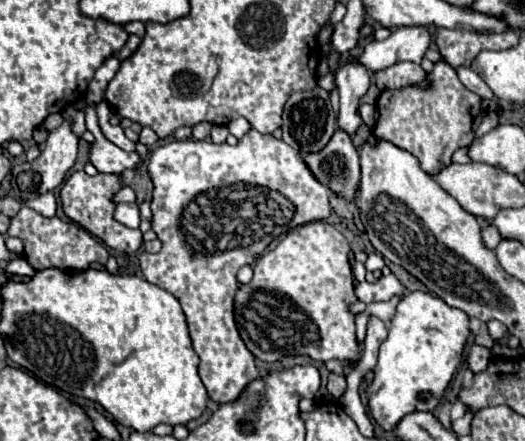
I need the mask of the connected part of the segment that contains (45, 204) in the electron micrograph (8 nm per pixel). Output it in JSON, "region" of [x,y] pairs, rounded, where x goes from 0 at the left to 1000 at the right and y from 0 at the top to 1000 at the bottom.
{"region":[[[88,435],[65,454],[53,454],[50,467],[65,472],[69,481],[76,481],[80,490],[91,490],[91,494],[107,490],[107,444],[99,435]]]}

